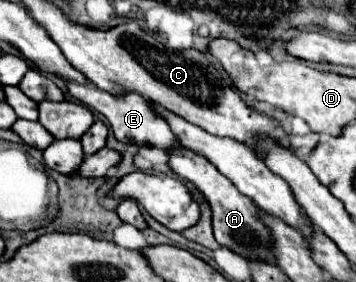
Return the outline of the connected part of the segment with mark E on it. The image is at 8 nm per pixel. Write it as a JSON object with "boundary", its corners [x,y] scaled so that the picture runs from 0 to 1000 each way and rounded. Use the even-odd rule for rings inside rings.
{"boundary":[[[183,287],[183,301],[216,358],[244,372],[250,387],[267,387],[267,394],[289,401],[306,422],[312,457],[317,457],[317,472],[334,500],[435,514],[458,535],[480,535],[486,521],[508,514],[497,500],[497,486],[480,472],[469,429],[447,408],[447,394],[430,387],[402,344],[390,344],[390,330],[357,330],[357,344],[312,344],[312,330],[289,330],[289,316],[267,316],[267,301],[256,301],[256,287],[244,287],[244,301],[222,301],[211,287]]]}

